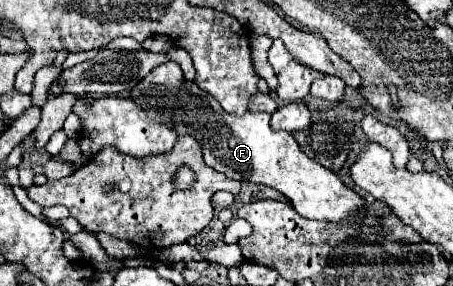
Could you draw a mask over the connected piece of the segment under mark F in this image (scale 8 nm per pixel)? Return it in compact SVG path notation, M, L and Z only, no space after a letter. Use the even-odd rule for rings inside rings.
M167 61L155 67L145 79L141 79L129 95L143 111L149 111L159 123L171 125L171 129L179 135L193 135L201 147L205 163L231 179L253 181L269 185L281 191L295 211L307 219L317 221L363 221L375 225L373 217L361 217L357 213L367 205L367 201L351 191L337 173L321 167L313 159L309 159L293 135L275 133L269 127L271 115L267 113L245 113L243 117L225 113L219 101L199 89L195 81L185 81L181 67L175 61ZM157 111L157 113L153 113Z

